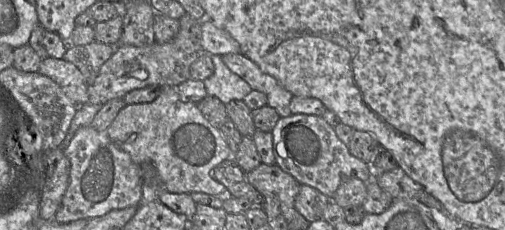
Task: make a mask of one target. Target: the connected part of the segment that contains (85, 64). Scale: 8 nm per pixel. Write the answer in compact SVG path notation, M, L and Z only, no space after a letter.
M98 41L81 46L68 44L63 59L73 63L90 86L95 82L101 66L112 57L116 48Z

